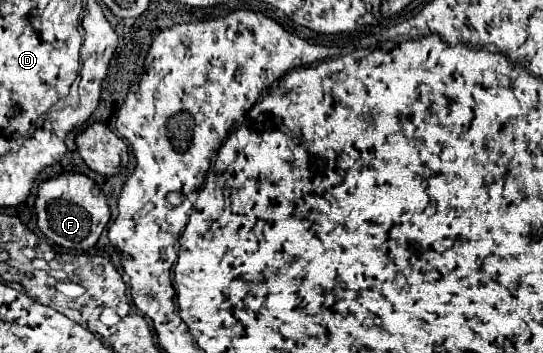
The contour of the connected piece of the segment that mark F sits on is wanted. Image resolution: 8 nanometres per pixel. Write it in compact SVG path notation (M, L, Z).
M60 173L54 179L48 179L40 185L36 197L36 215L40 231L58 247L88 251L92 249L104 227L110 221L110 207L106 203L106 195L100 187L82 173Z

